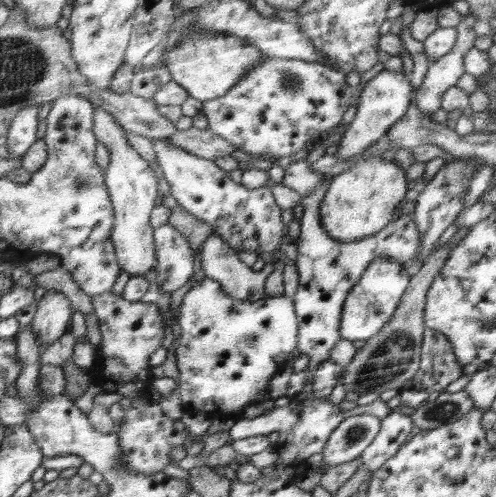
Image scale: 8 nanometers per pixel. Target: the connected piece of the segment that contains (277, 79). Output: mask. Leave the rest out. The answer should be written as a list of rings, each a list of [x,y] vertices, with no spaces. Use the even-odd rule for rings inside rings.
[[[262,54],[262,61],[259,61],[259,64],[255,64],[255,66],[249,70],[238,86],[235,86],[225,97],[205,102],[203,104],[202,112],[206,114],[206,117],[210,122],[210,130],[213,130],[216,134],[232,141],[235,145],[239,146],[239,149],[252,154],[252,156],[262,156],[260,162],[258,162],[258,159],[254,159],[255,164],[262,165],[264,160],[266,160],[264,158],[266,154],[270,154],[270,156],[288,156],[288,154],[294,154],[294,152],[298,152],[312,136],[322,134],[322,132],[326,132],[326,130],[330,130],[332,126],[336,126],[336,124],[342,120],[342,114],[344,114],[344,112],[348,110],[348,107],[353,104],[352,95],[353,89],[346,84],[346,76],[344,76],[344,73],[342,71],[334,70],[334,68],[331,68],[328,64],[291,61],[288,59],[268,57]]]

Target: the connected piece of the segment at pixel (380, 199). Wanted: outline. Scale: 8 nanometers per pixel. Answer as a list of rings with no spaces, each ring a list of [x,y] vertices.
[[[382,157],[358,159],[344,172],[333,176],[320,207],[322,228],[339,241],[360,241],[372,237],[392,220],[392,210],[406,194],[401,166]]]

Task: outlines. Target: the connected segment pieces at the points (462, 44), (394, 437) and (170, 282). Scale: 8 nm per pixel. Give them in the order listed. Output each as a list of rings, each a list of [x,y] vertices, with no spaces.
[[[470,13],[462,16],[457,28],[457,43],[454,49],[436,62],[431,62],[428,73],[419,87],[413,87],[410,103],[422,111],[424,117],[432,120],[432,115],[440,109],[443,94],[451,86],[456,85],[458,78],[465,73],[464,56],[470,48],[474,48],[477,34],[472,30],[478,19]]]
[[[392,410],[381,419],[381,430],[376,440],[366,448],[361,455],[358,469],[366,470],[370,478],[385,465],[388,458],[392,458],[402,444],[408,440],[408,434],[414,423],[412,419],[399,410]]]
[[[171,222],[156,231],[158,283],[162,290],[174,294],[196,272],[194,247],[185,234]]]

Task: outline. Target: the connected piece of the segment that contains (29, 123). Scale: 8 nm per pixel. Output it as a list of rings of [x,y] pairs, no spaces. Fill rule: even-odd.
[[[32,103],[32,106],[24,108],[20,116],[14,120],[14,124],[8,133],[7,147],[11,158],[19,158],[30,152],[38,139],[38,124],[40,122],[41,108],[38,103]]]

